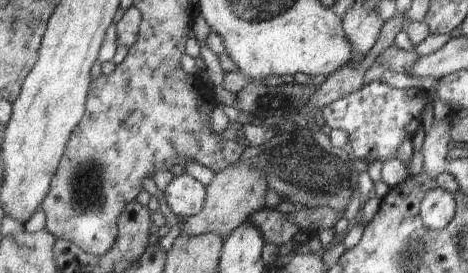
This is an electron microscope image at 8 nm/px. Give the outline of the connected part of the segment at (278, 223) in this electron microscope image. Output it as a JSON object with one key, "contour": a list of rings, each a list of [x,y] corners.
{"contour":[[[260,208],[246,221],[252,224],[268,244],[282,245],[292,238],[293,223],[285,214],[273,208]]]}

